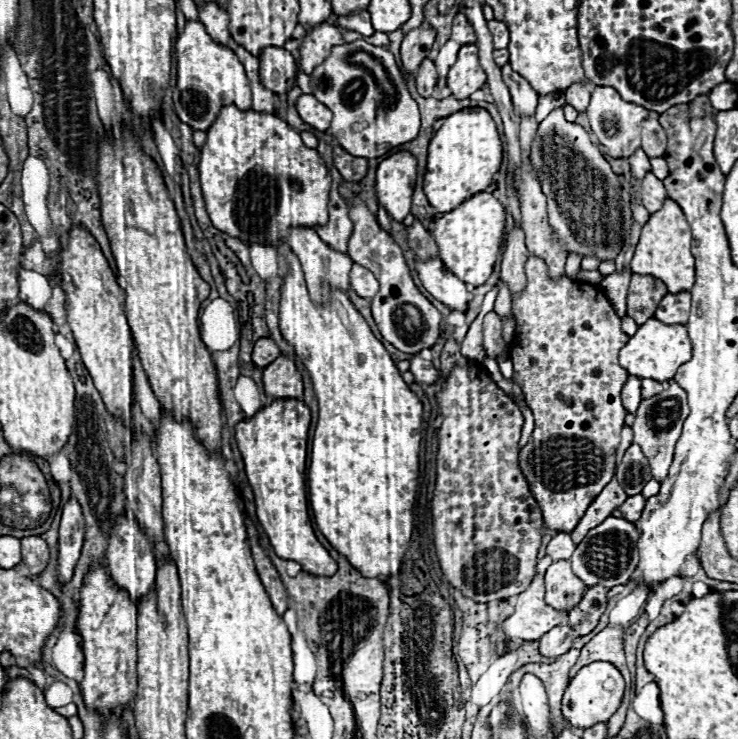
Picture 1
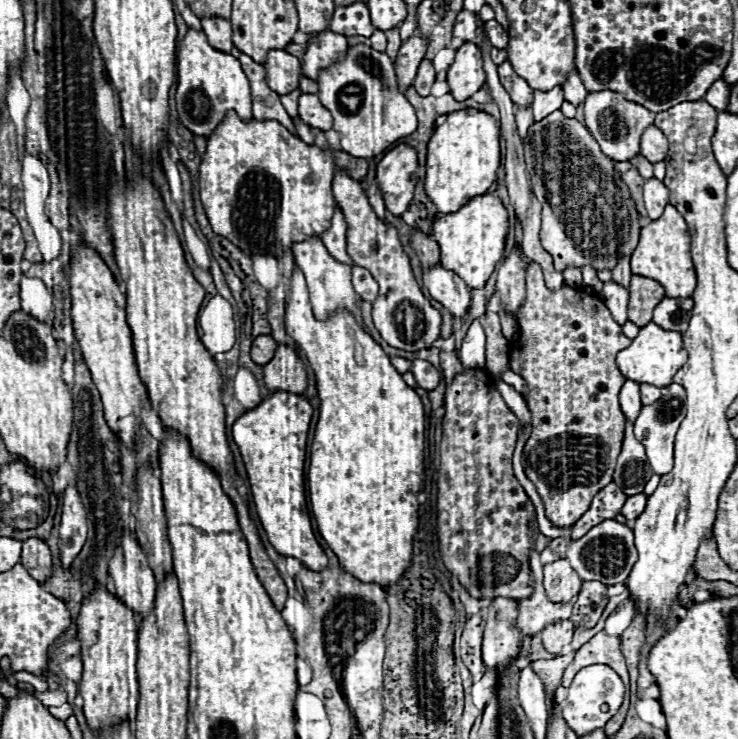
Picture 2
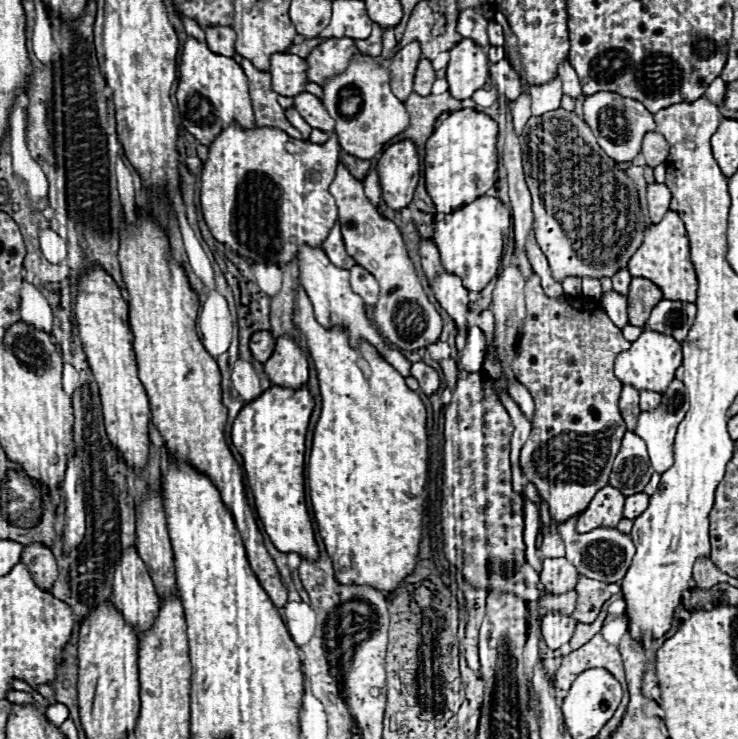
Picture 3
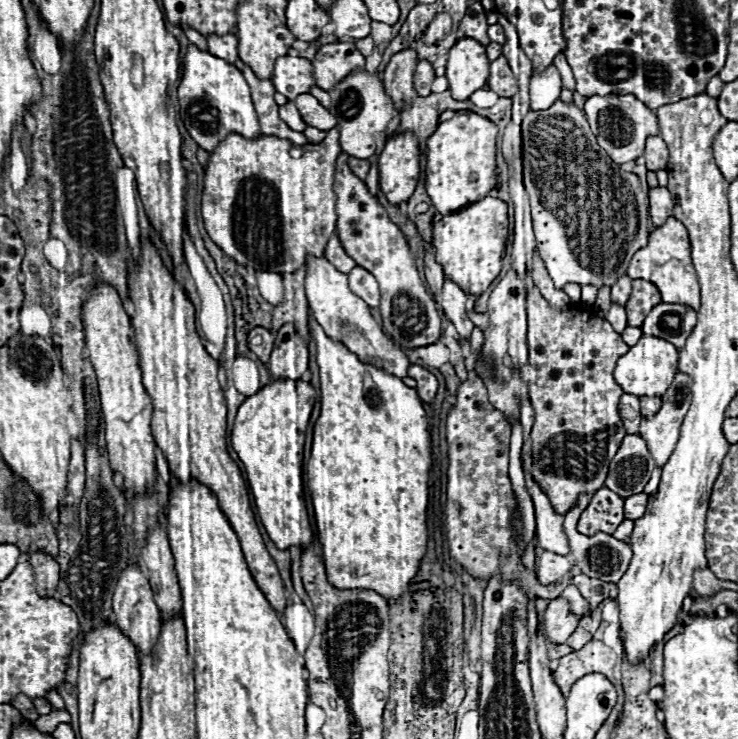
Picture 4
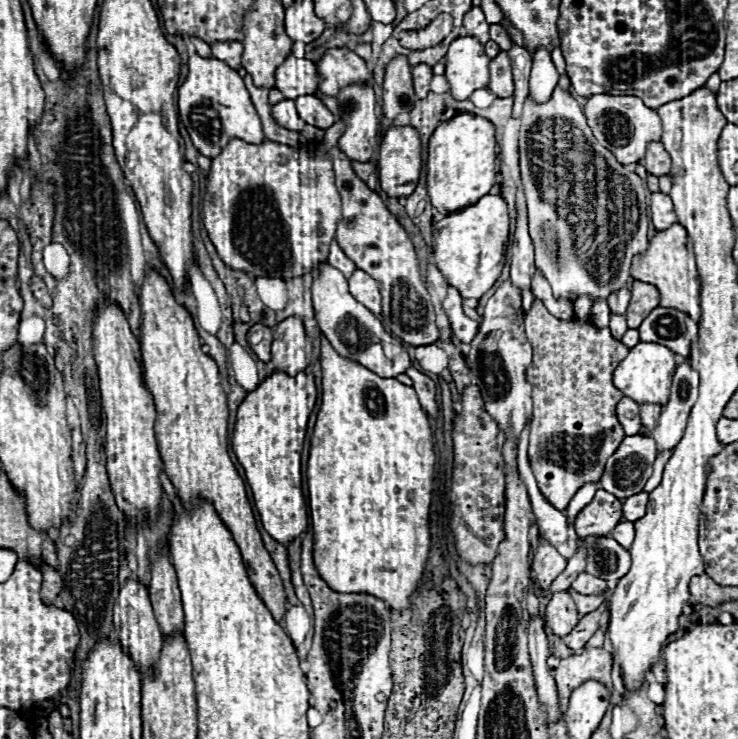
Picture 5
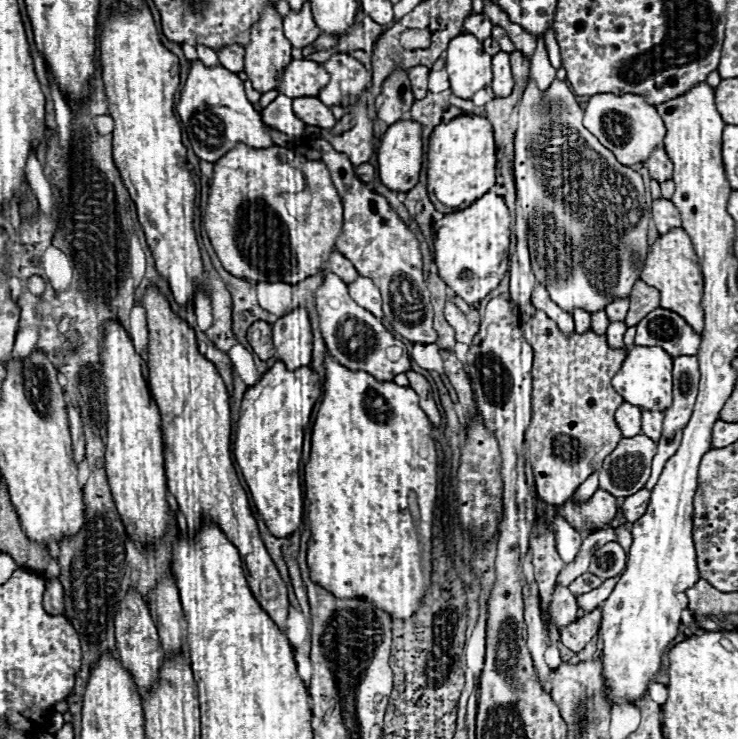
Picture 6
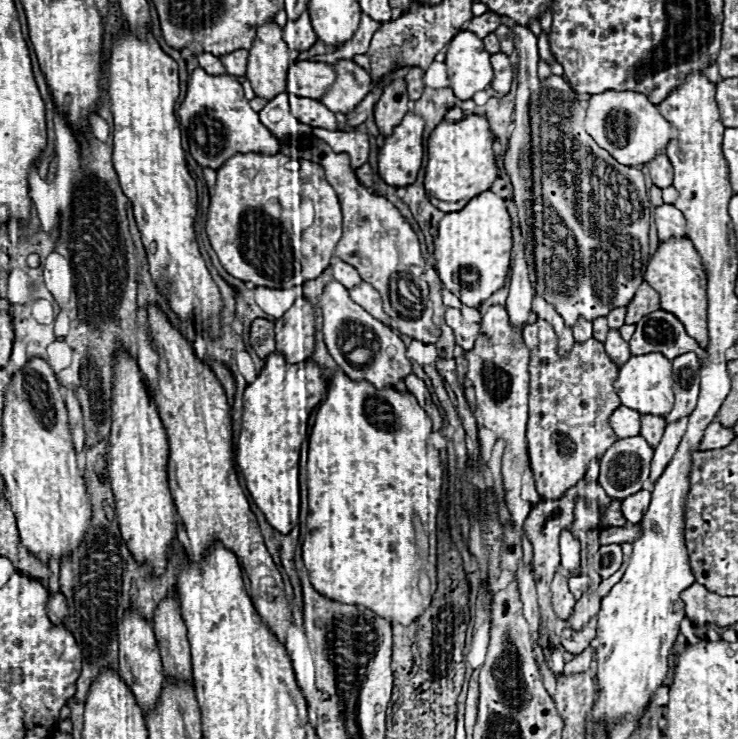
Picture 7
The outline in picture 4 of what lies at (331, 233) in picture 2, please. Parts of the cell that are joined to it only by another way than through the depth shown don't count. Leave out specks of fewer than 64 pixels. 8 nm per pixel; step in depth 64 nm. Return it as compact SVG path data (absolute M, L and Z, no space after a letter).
M336 234L330 238L324 256L326 256L326 260L330 260L340 272L346 272L346 274L350 274L350 270L356 266L356 262L344 252L344 248L342 248L342 244L340 244L340 240L338 240Z

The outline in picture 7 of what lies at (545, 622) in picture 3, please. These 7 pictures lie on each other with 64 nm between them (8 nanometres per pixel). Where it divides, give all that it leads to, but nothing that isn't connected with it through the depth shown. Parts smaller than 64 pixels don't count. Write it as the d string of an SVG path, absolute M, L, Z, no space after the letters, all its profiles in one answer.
M556 572L554 574L554 580L552 580L552 604L554 604L556 616L560 620L566 620L572 614L574 602L576 602L574 596L568 592L568 578L566 576L560 576Z

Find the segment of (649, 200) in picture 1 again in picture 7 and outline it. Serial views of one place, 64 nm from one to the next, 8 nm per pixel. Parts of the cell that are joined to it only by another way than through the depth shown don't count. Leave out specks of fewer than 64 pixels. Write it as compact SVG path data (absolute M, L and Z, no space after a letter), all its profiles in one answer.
M662 204L654 210L654 222L662 242L670 238L686 238L686 218L672 204Z

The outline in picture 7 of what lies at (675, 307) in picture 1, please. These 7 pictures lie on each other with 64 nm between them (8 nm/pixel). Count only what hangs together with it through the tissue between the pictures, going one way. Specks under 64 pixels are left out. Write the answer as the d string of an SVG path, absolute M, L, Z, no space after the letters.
M662 310L644 316L636 324L636 332L628 344L634 356L642 352L662 352L662 356L674 360L674 356L682 352L696 352L700 360L706 357L700 346L686 334L682 322L674 314Z

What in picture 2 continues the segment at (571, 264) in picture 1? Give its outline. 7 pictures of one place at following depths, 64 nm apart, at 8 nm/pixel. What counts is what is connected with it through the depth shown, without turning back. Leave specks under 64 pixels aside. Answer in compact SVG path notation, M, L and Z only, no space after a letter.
M568 268L568 270L564 272L564 284L566 284L568 288L578 290L580 284L582 284L582 274L580 274L580 270L578 270L578 268Z

